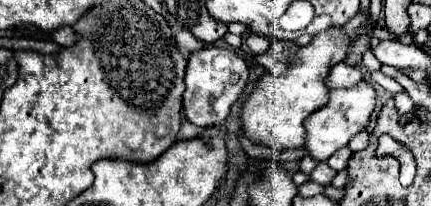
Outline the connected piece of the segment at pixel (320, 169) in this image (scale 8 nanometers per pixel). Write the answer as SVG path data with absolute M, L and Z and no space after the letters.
M317 163L317 167L315 167L313 173L309 175L311 181L315 181L315 183L323 183L323 185L329 185L333 177L335 177L335 171L333 171L331 167L327 167L327 163Z

